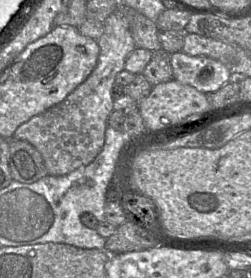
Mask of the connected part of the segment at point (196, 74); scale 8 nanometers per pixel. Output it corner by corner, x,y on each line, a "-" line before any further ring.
183,51
170,55
173,79
209,94
219,90
233,78
221,62
207,56
191,56

